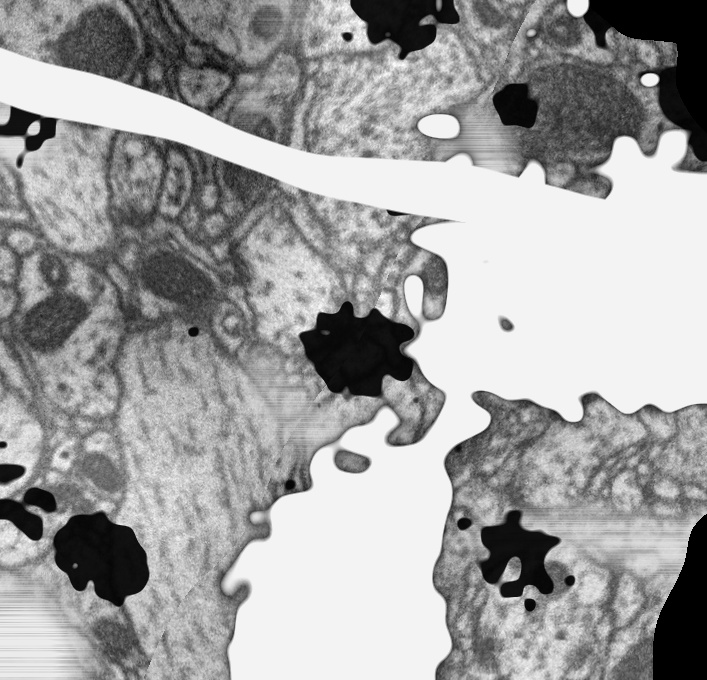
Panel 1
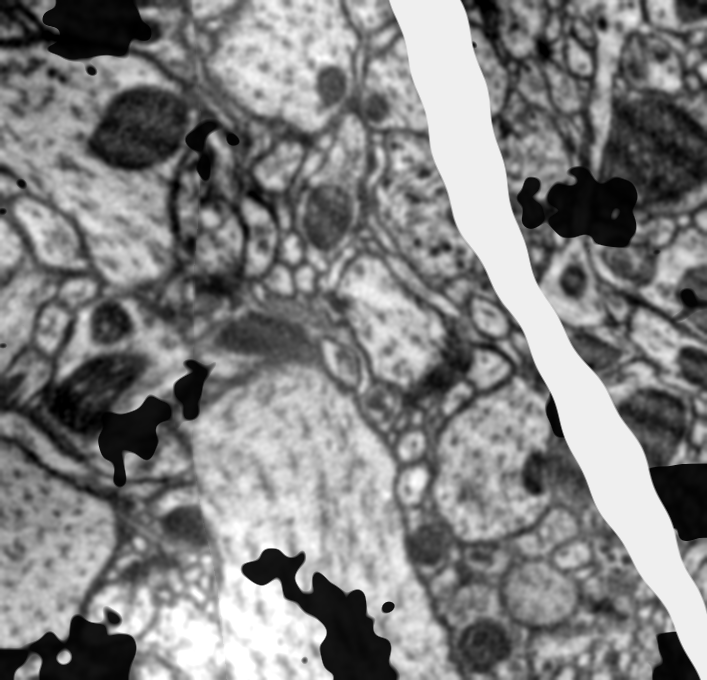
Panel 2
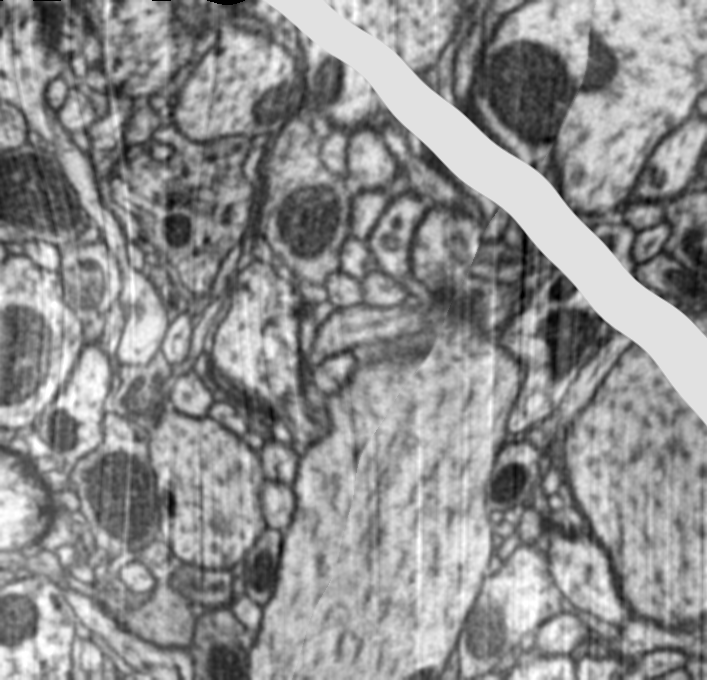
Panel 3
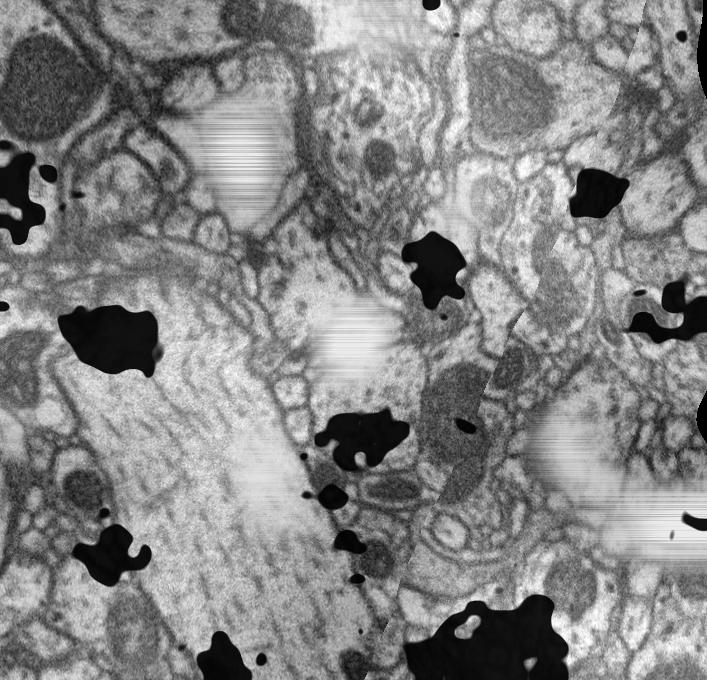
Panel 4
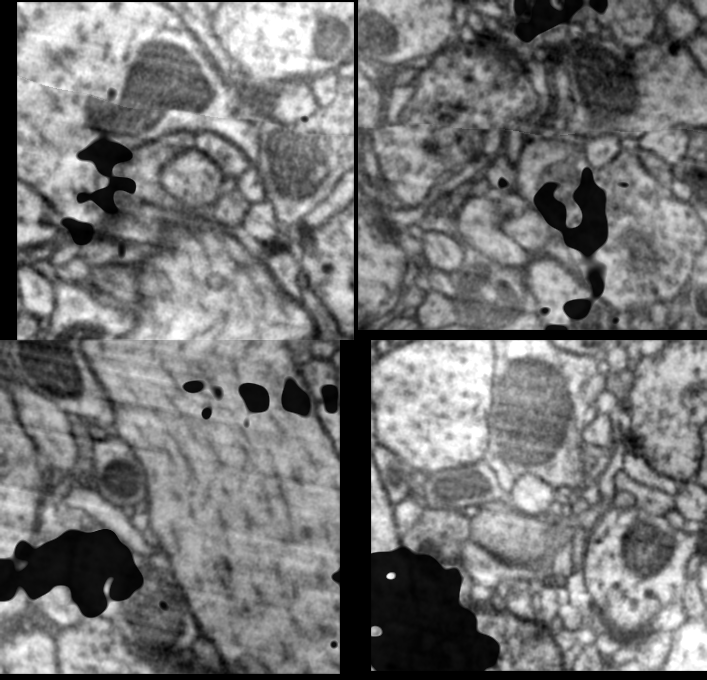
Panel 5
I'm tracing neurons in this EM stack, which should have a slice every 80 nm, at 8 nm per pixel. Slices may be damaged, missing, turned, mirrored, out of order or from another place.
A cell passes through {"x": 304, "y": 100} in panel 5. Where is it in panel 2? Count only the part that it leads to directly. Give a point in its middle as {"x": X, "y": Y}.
{"x": 276, "y": 171}

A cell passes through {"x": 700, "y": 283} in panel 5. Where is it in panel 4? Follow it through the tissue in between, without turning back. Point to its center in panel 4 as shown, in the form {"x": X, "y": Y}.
{"x": 614, "y": 283}

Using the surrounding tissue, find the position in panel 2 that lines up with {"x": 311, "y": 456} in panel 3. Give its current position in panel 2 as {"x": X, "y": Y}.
{"x": 383, "y": 441}

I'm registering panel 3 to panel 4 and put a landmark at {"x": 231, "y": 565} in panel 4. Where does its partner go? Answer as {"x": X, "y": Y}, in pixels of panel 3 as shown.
{"x": 387, "y": 591}

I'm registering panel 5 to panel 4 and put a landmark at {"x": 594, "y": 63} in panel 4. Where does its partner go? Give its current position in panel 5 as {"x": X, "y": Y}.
{"x": 685, "y": 54}

